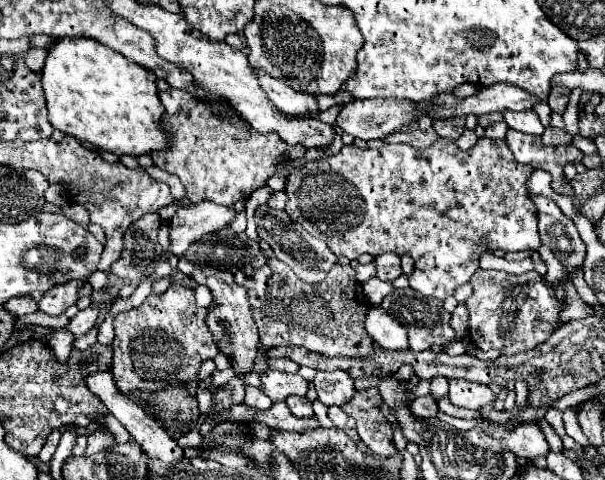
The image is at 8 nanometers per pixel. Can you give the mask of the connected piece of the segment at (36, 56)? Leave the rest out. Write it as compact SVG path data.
M28 49L28 51L24 53L24 63L26 63L34 73L40 73L40 71L42 71L44 59L46 59L46 51L44 51L44 49Z

